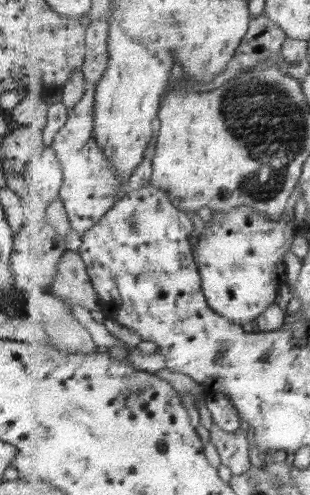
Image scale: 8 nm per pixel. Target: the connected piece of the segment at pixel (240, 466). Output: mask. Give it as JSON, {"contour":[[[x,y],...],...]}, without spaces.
{"contour":[[[213,425],[209,432],[211,443],[220,452],[222,464],[231,470],[232,475],[243,474],[252,467],[251,439],[247,431],[226,432]]]}

